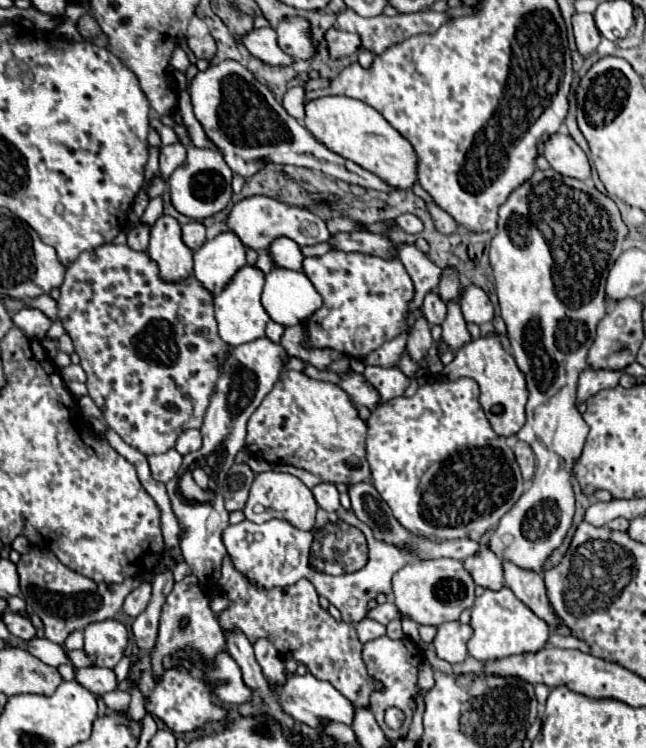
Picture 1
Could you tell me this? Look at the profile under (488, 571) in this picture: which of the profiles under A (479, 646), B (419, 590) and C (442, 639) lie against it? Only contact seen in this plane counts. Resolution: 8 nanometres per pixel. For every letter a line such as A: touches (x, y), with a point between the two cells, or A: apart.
A: touches (494, 590)
B: touches (469, 573)
C: apart

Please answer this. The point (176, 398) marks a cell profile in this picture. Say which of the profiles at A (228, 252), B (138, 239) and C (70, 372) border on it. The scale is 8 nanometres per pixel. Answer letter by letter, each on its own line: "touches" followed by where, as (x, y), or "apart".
A: touches (203, 286)
B: touches (134, 250)
C: touches (83, 371)

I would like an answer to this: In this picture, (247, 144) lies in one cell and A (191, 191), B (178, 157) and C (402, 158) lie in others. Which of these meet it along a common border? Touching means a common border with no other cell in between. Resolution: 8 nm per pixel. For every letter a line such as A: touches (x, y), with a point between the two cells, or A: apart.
A: touches (226, 162)
B: apart
C: touches (347, 158)

